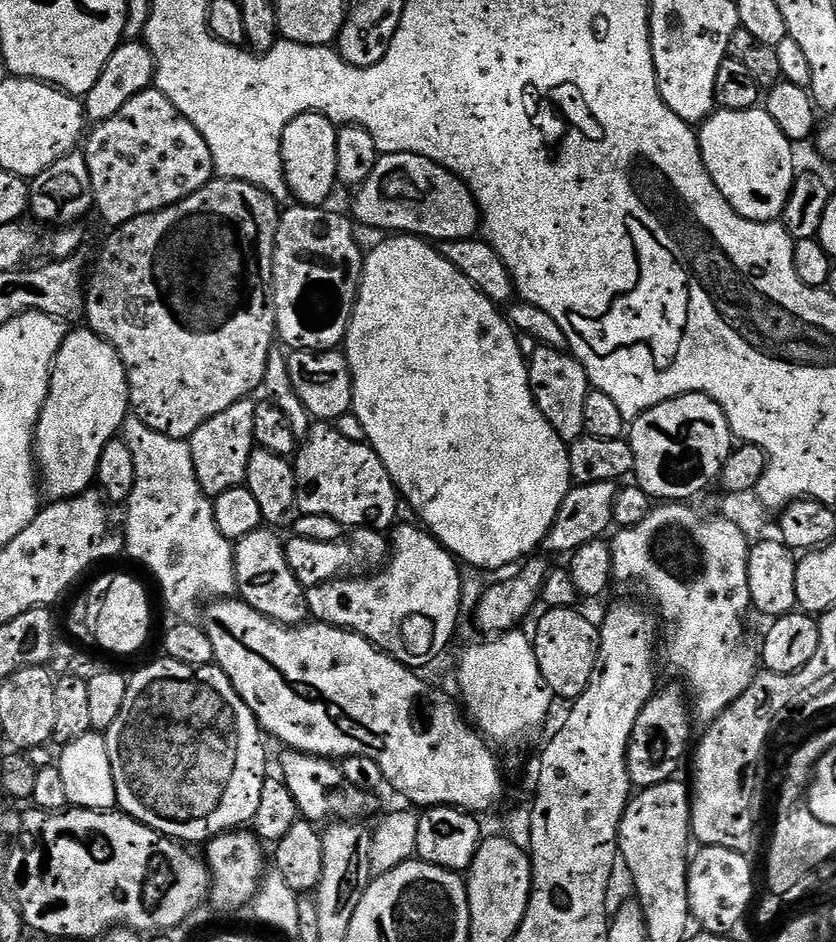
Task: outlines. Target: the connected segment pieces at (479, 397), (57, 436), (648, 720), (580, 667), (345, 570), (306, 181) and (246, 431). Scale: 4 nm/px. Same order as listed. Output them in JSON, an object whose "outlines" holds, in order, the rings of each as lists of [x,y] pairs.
{"outlines":[[[[396,234],[384,239],[388,240],[382,241],[372,253],[369,251],[364,257],[360,293],[356,295],[352,321],[342,345],[352,371],[352,411],[366,429],[367,443],[371,444],[378,458],[382,458],[390,478],[396,483],[397,493],[402,497],[403,503],[409,504],[416,511],[419,523],[457,561],[464,563],[465,560],[472,570],[508,568],[516,563],[519,565],[543,545],[550,526],[554,526],[554,518],[558,518],[558,506],[562,506],[562,498],[566,498],[566,494],[574,486],[570,474],[569,445],[556,433],[554,426],[550,426],[542,410],[538,410],[528,381],[526,358],[520,352],[517,333],[506,319],[505,313],[485,298],[427,239],[407,234]]],[[[81,326],[77,332],[76,329],[69,331],[52,362],[50,390],[36,427],[34,455],[47,495],[49,492],[56,500],[66,500],[80,496],[93,487],[102,450],[106,450],[106,442],[117,439],[129,412],[128,375],[116,347],[87,326]]],[[[679,683],[676,684],[669,688],[661,687],[646,702],[642,714],[638,714],[638,722],[634,722],[634,730],[628,743],[628,773],[633,789],[658,786],[673,779],[679,773],[676,771],[680,768],[680,759],[689,755],[690,745],[693,743],[694,716],[690,711],[690,700],[685,689]]],[[[548,608],[545,613],[536,624],[536,636],[534,632],[531,637],[538,670],[542,670],[542,678],[546,678],[553,697],[561,696],[565,702],[571,702],[590,686],[596,663],[600,661],[600,630],[576,608]]],[[[363,527],[349,531],[348,540],[339,538],[336,541],[312,541],[308,534],[301,535],[284,540],[284,553],[286,562],[290,562],[290,570],[294,570],[294,578],[298,578],[298,582],[306,590],[349,574],[375,573],[385,563],[390,552],[389,537],[374,528]]],[[[307,112],[282,134],[282,142],[278,153],[278,164],[282,169],[282,179],[288,184],[288,191],[296,196],[301,205],[320,206],[332,192],[332,187],[337,187],[336,163],[338,162],[338,146],[336,145],[337,125],[331,124],[322,114]]],[[[249,398],[234,402],[222,414],[214,414],[210,422],[198,426],[190,437],[192,457],[194,458],[194,472],[198,478],[198,486],[209,498],[225,494],[231,488],[239,488],[246,478],[246,466],[250,462],[250,454],[257,447],[254,438],[254,410],[257,401]]]]}

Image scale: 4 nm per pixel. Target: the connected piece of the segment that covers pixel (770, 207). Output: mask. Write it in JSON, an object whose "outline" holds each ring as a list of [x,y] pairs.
{"outline":[[[760,106],[745,112],[713,111],[698,128],[700,153],[714,186],[742,218],[754,222],[776,222],[783,217],[790,190],[798,175],[792,157],[793,141],[778,130],[774,118]]]}

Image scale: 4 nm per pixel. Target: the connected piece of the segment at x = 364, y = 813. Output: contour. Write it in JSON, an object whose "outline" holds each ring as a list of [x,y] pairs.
{"outline":[[[281,751],[280,768],[282,779],[287,784],[294,802],[298,802],[303,819],[313,822],[364,822],[367,816],[376,812],[377,797],[371,792],[350,786],[339,767],[331,759],[323,756],[307,756],[305,752]]]}

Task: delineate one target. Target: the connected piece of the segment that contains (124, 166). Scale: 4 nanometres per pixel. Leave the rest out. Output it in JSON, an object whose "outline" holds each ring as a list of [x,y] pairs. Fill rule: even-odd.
{"outline":[[[156,87],[147,88],[142,94],[134,94],[118,114],[109,120],[101,120],[96,128],[87,133],[86,143],[82,151],[86,158],[86,166],[90,170],[92,183],[92,203],[95,211],[108,226],[119,226],[139,216],[151,212],[160,212],[169,208],[190,194],[202,190],[214,178],[210,146],[206,146],[206,138],[198,130],[194,130],[194,122],[190,122]]]}

